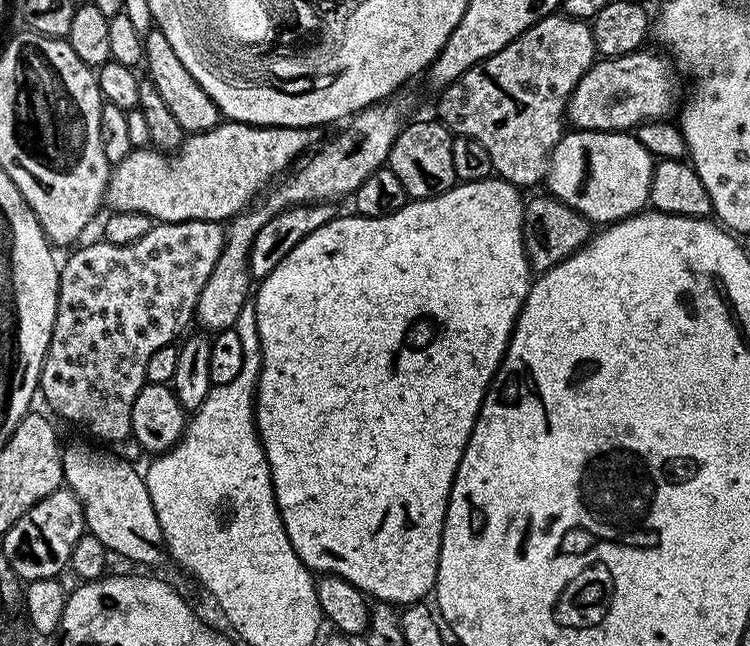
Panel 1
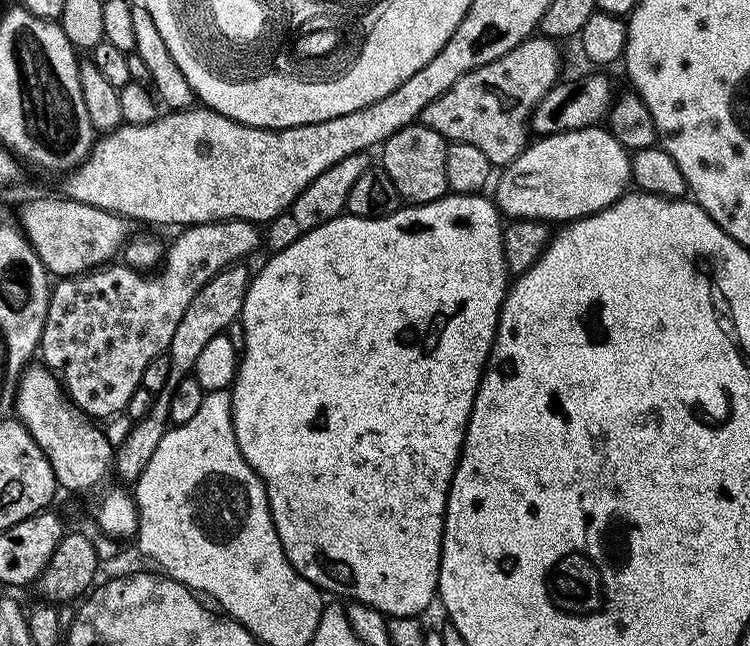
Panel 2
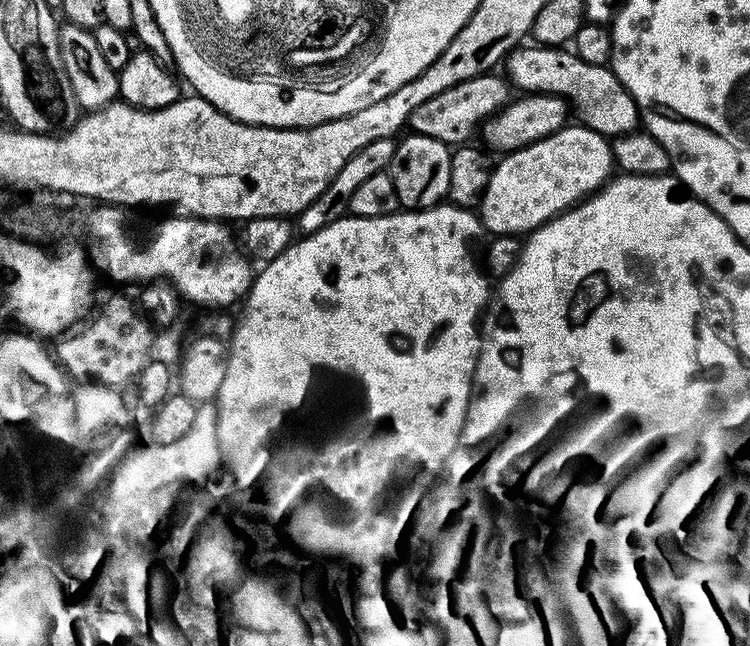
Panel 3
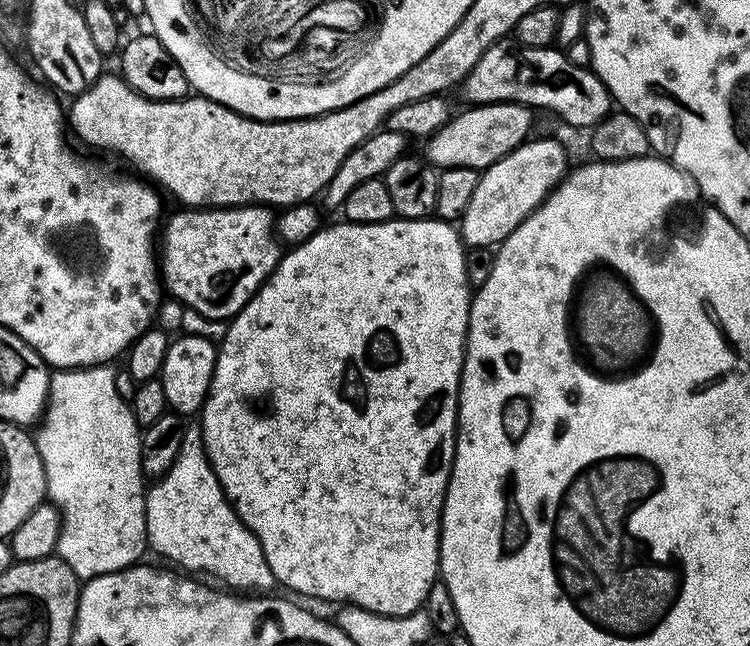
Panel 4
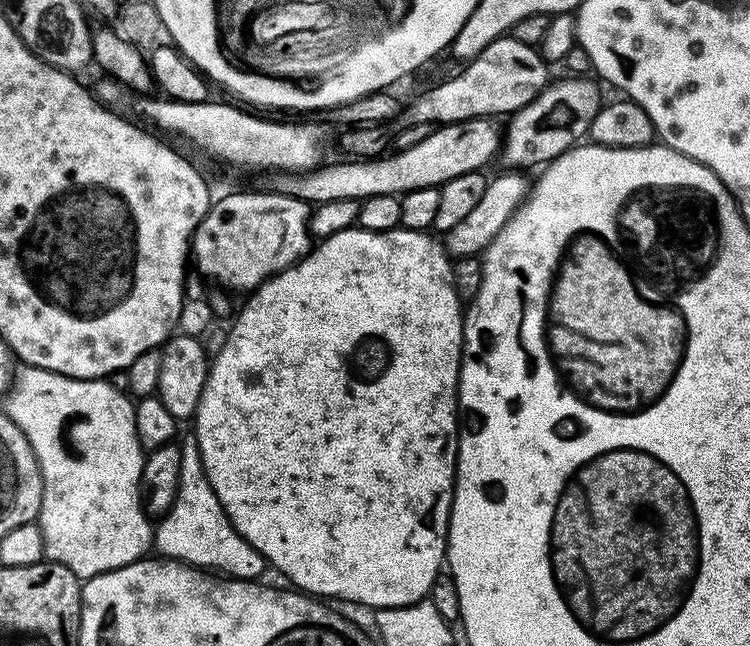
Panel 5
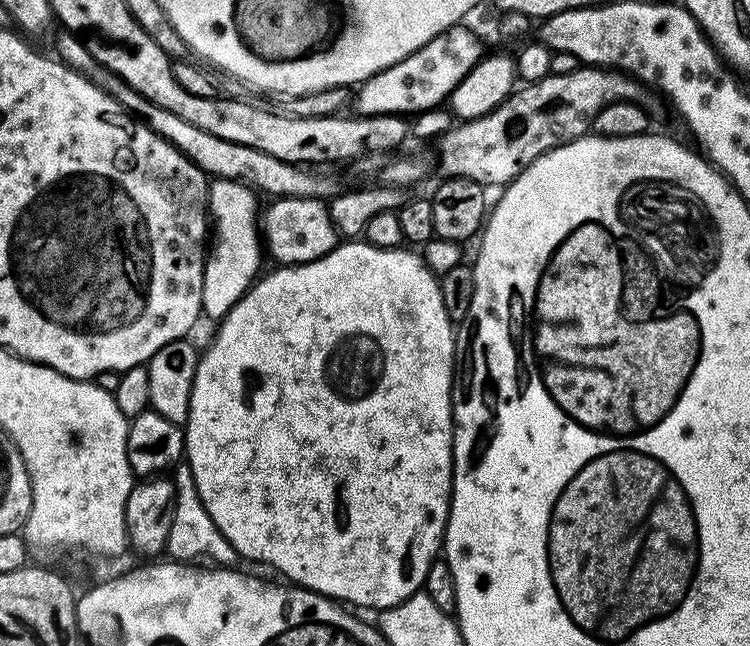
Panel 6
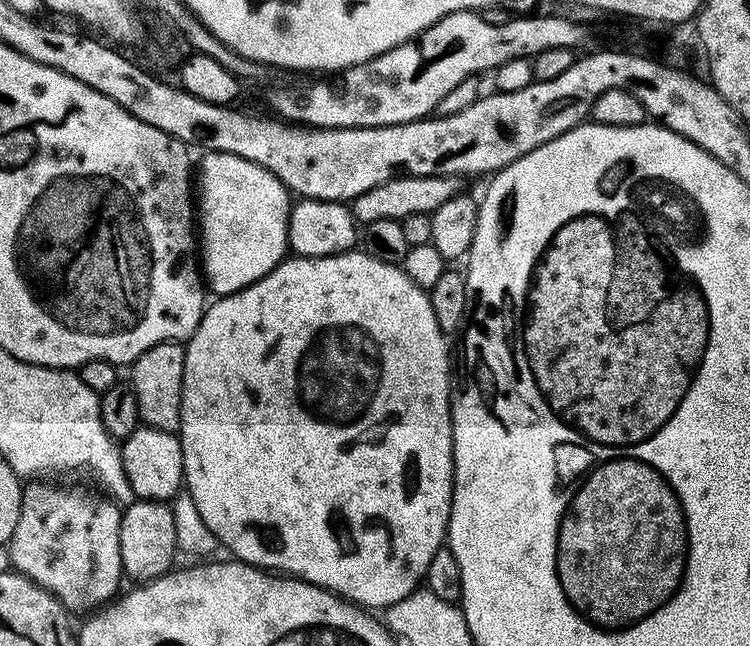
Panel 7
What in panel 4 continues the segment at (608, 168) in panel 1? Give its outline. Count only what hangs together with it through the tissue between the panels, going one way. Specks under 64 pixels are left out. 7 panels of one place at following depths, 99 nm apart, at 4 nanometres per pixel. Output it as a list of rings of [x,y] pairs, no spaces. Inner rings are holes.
[[[535,138],[483,169],[478,187],[470,197],[470,206],[466,206],[458,221],[458,231],[465,245],[468,248],[492,248],[503,244],[507,236],[548,199],[569,171],[568,152],[558,141]]]

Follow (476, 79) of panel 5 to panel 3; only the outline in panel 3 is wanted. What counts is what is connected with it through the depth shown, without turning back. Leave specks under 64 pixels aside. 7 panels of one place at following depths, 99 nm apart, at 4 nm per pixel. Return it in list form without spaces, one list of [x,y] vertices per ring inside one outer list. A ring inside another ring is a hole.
[[[531,46],[532,48],[516,48],[507,53],[508,60],[508,76],[513,89],[521,88],[519,91],[524,94],[543,94],[545,96],[558,96],[565,101],[577,116],[579,123],[585,128],[594,130],[598,135],[605,138],[615,138],[624,136],[627,132],[637,131],[638,125],[641,123],[640,111],[636,108],[636,103],[624,87],[621,86],[620,80],[612,73],[611,67],[603,64],[591,64],[590,62],[582,62],[582,58],[578,58],[575,52],[559,48],[542,48],[539,46]]]

